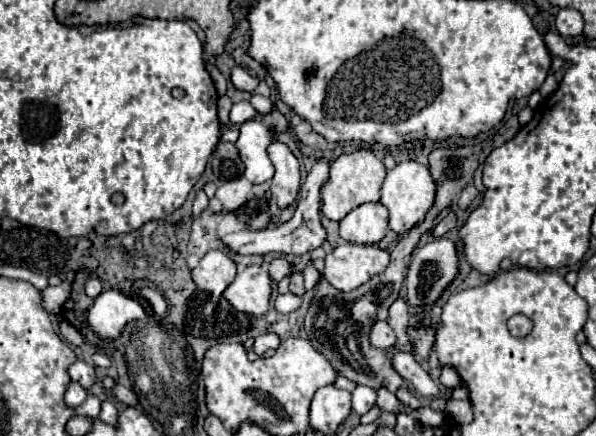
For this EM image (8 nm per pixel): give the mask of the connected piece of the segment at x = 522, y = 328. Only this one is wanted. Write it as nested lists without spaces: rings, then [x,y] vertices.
[[[523,314],[513,316],[507,326],[509,326],[509,332],[511,332],[513,336],[519,336],[519,338],[531,334],[531,330],[533,330],[533,322],[531,322],[527,316],[523,316]]]

